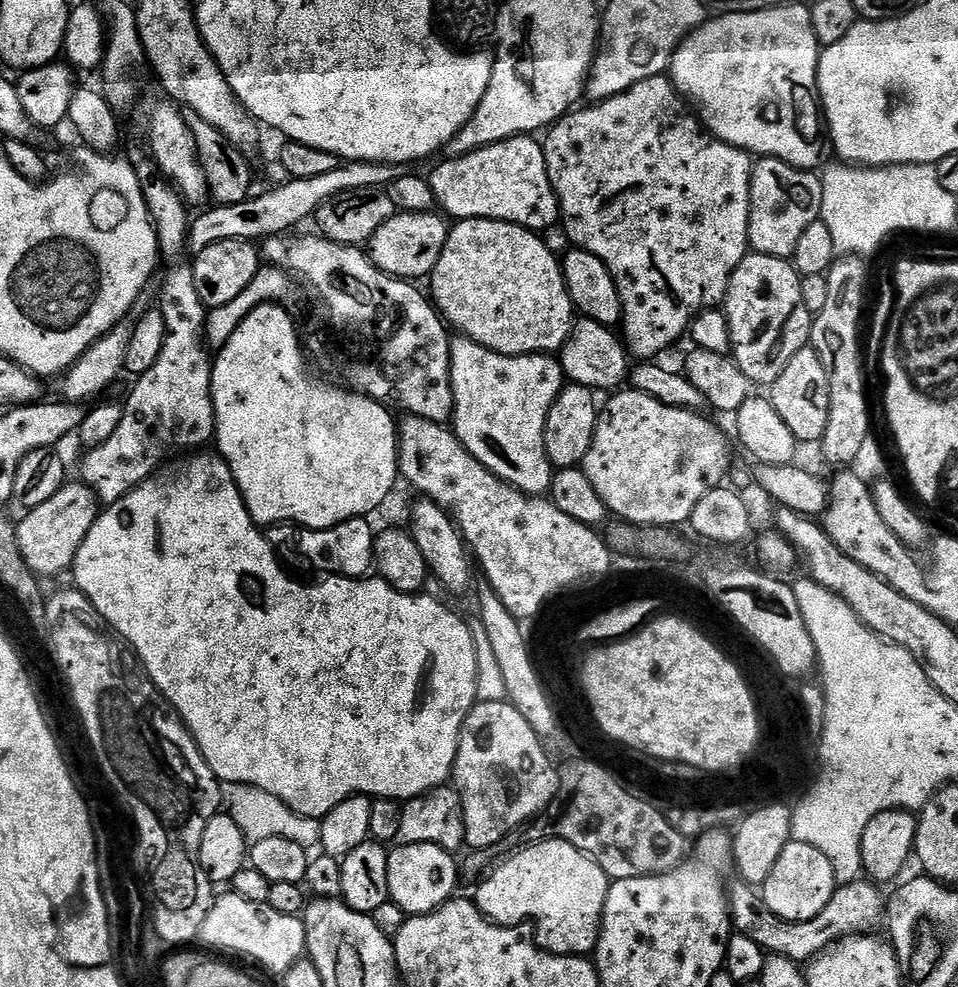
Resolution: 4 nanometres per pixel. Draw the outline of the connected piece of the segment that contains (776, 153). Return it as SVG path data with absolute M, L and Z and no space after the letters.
M780 4L777 8L756 8L753 12L728 12L725 16L716 16L705 19L699 28L693 28L685 36L684 40L676 48L670 65L670 79L676 91L689 105L692 104L695 115L701 124L715 139L726 142L735 148L742 148L745 152L756 158L771 158L781 160L795 168L816 170L825 163L824 144L826 148L826 124L822 119L822 105L820 102L820 89L816 86L818 78L818 66L820 65L820 53L822 46L814 34L814 22L812 21L811 7L804 4Z

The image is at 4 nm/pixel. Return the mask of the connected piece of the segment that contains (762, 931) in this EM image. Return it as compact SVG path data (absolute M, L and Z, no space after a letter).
M864 878L854 881L853 884L839 885L835 894L830 898L826 910L822 910L822 914L818 914L806 922L790 922L778 918L778 914L774 914L774 910L770 910L770 906L766 906L763 895L753 885L743 882L737 883L737 885L737 888L733 887L730 892L730 911L735 931L739 935L751 938L753 942L758 942L758 946L762 946L765 953L785 956L797 962L815 961L825 955L833 946L839 944L840 941L847 940L851 936L871 933L876 930L872 928L878 927L880 919L884 916L884 900L880 897L879 890L876 889L879 887Z

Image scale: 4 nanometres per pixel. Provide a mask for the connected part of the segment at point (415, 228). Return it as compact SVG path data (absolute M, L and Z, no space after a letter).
M397 211L385 224L378 226L370 241L370 255L373 264L381 268L388 276L398 280L420 282L420 279L431 277L434 266L446 246L449 221L443 215L436 216L431 212Z

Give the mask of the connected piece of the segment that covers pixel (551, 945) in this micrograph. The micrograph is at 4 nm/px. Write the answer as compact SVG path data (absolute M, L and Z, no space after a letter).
M544 838L539 842L541 844L532 844L529 848L514 853L497 868L495 865L475 885L474 903L493 924L502 924L505 928L524 926L527 920L540 920L538 943L546 952L552 952L556 956L587 957L595 953L596 944L600 941L600 926L610 883L608 875L585 852L579 852L564 840Z

